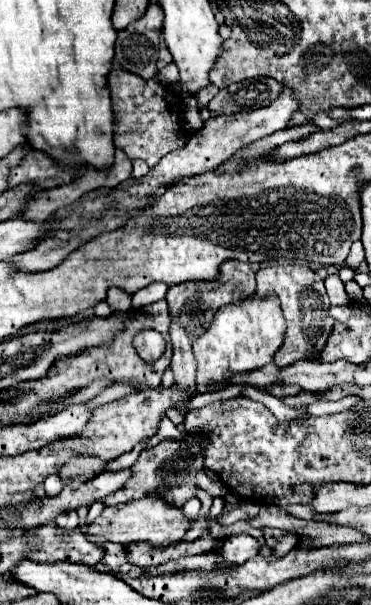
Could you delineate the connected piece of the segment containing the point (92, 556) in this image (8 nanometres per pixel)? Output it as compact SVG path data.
M44 524L36 528L36 534L42 538L42 546L28 554L30 560L38 562L76 562L94 566L102 560L100 546L92 546L82 534L72 534L70 540L58 540L60 530L54 524Z

